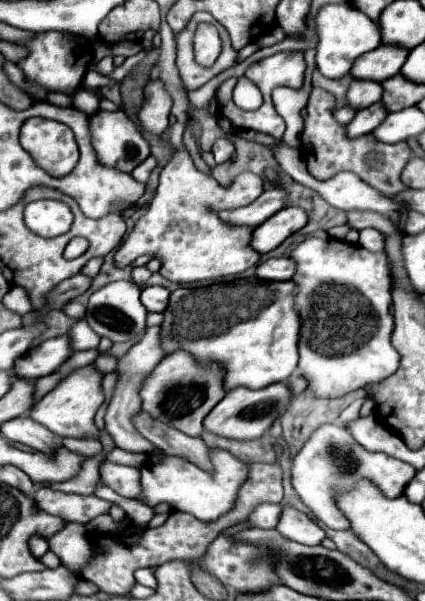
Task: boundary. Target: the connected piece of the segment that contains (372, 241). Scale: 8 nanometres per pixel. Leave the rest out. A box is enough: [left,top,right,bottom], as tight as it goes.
[359,229,385,253]

